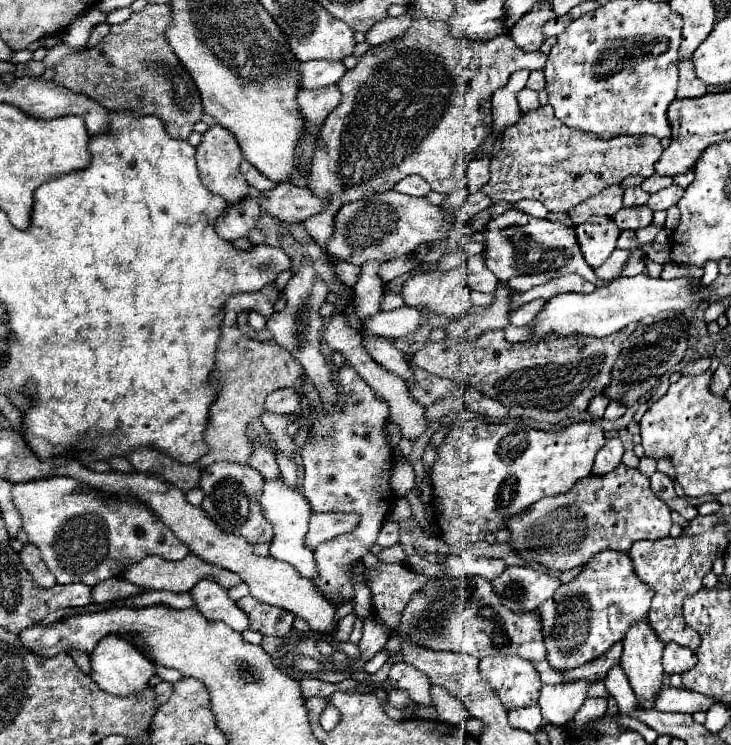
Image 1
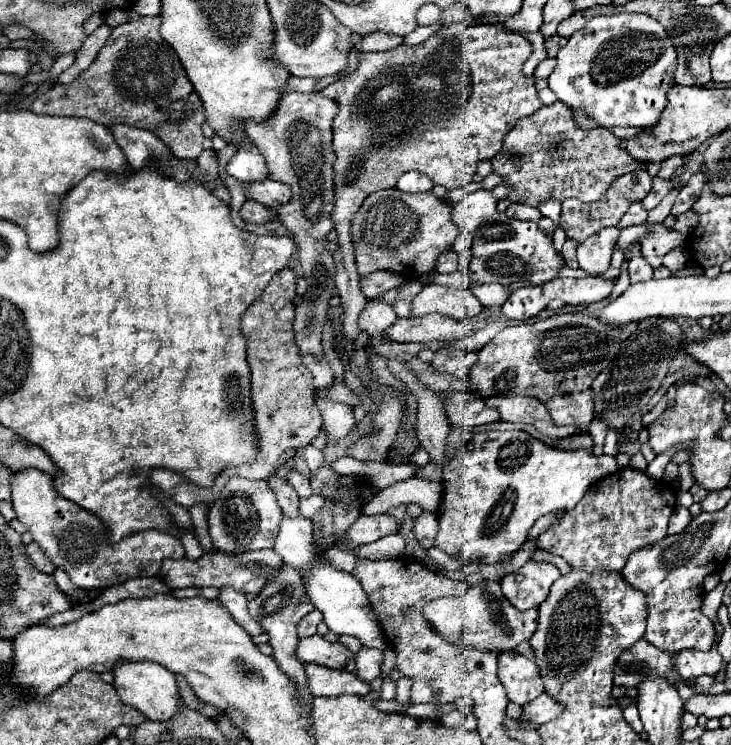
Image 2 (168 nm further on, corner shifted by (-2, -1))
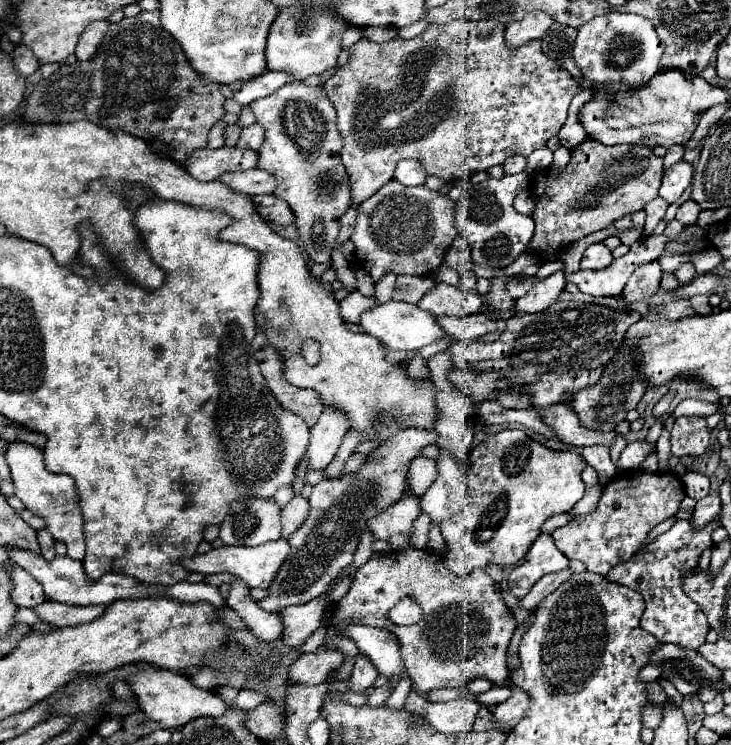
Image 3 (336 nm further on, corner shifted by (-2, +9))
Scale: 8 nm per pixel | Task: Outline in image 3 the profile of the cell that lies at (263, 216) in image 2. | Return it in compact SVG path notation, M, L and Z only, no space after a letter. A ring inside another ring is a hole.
M257 195L253 197L253 203L257 205L259 215L269 223L283 225L283 227L295 223L295 215L291 213L291 207L275 195Z

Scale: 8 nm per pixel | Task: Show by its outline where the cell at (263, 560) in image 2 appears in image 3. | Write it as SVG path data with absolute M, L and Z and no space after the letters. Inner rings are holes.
M277 539L277 541L263 543L259 547L219 547L219 549L211 549L205 555L195 555L195 557L189 557L189 559L183 559L183 565L187 565L189 571L197 571L197 573L203 573L203 575L231 573L231 575L241 577L249 587L269 589L277 571L285 563L289 551L291 551L289 543L285 539Z

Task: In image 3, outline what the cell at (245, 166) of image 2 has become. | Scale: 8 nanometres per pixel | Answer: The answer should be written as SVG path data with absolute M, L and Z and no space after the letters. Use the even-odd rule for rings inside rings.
M253 123L253 125L241 129L241 137L239 137L237 147L257 151L257 149L261 147L261 143L263 143L263 127L261 127L261 125Z

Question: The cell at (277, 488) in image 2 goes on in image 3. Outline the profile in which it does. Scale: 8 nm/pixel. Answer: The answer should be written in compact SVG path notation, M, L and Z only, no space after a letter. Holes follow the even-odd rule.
M295 495L287 503L287 507L281 511L281 521L283 521L281 537L289 539L301 527L301 523L307 519L307 515L309 515L309 503L307 503L307 499L303 499L301 495Z

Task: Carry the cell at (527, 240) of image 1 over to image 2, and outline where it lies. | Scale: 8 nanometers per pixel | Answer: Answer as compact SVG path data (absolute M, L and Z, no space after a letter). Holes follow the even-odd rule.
M485 189L467 195L455 205L455 223L473 235L473 259L467 271L467 281L501 285L525 281L529 285L543 285L559 277L565 267L565 259L553 245L553 233L541 231L535 221L509 219L505 213L497 213L495 205L497 199L491 201L491 191Z

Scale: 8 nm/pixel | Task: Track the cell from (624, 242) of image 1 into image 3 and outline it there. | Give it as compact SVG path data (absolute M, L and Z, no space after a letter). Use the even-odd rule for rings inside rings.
M649 263L649 265L637 267L635 273L631 275L629 283L623 289L623 299L629 303L635 303L635 301L655 295L659 289L659 283L661 283L661 275L663 275L663 271L661 271L659 263Z

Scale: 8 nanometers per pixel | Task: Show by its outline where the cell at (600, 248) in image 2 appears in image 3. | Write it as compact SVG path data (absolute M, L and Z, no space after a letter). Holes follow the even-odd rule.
M595 243L585 249L581 259L581 269L603 269L611 265L611 261L613 261L611 251L603 243Z

